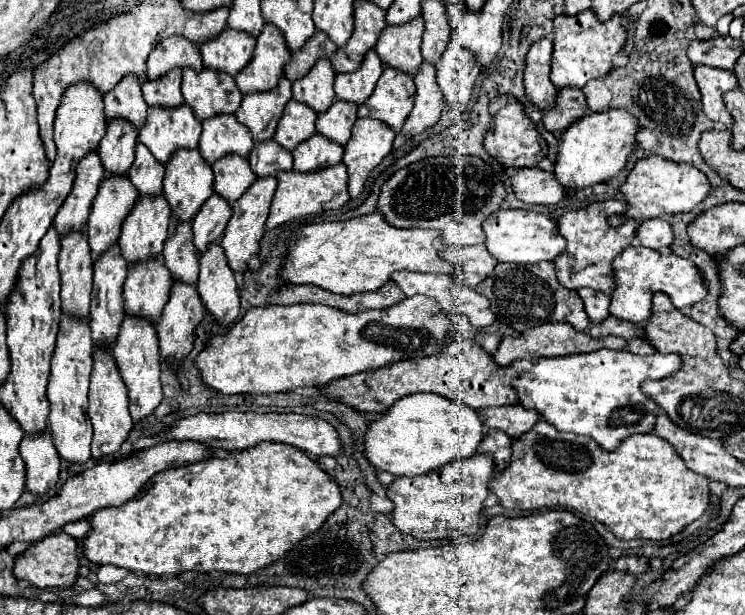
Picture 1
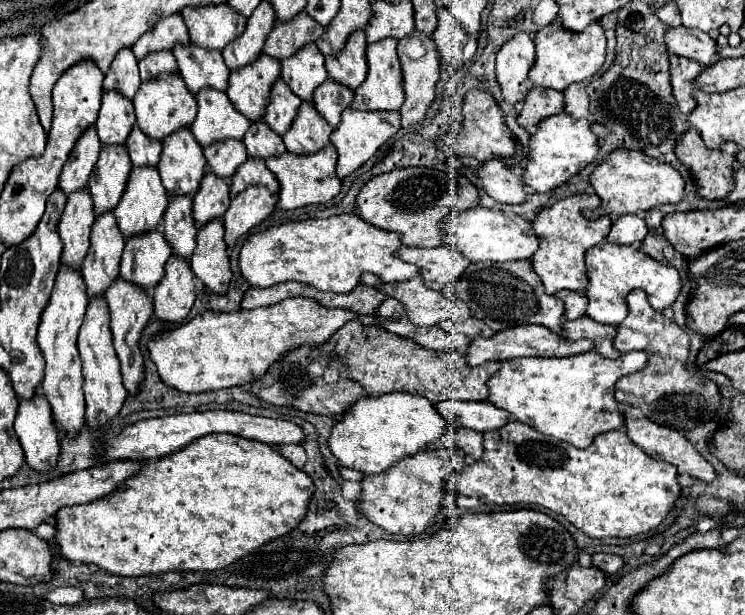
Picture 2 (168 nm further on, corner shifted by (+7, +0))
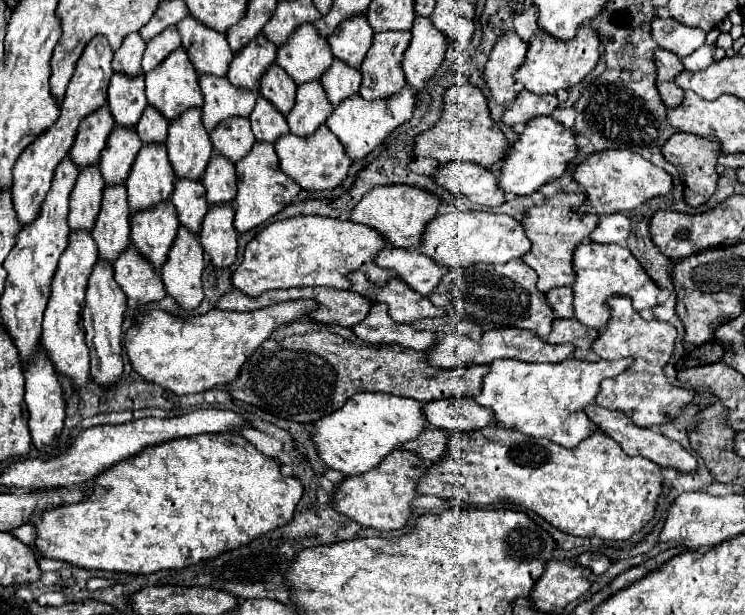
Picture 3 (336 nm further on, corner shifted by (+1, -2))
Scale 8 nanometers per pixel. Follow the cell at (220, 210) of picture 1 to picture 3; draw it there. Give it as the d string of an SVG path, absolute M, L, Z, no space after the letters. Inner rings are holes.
M217 154L211 158L201 182L207 188L207 202L219 204L219 202L233 202L237 194L237 178L235 178L235 164L225 162L225 158L217 158Z

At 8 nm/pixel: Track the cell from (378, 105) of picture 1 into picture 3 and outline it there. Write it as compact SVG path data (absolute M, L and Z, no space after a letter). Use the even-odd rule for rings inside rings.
M387 30L373 36L373 46L361 64L363 82L359 94L365 100L379 100L397 94L405 76L401 70L403 52L407 50L411 32L407 30Z

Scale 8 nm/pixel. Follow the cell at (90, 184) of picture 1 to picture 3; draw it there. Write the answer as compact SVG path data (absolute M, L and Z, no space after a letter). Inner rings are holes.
M105 104L101 110L95 110L89 114L89 118L81 120L81 126L77 130L77 138L71 148L73 162L77 168L85 168L99 160L101 150L107 144L107 138L113 130L113 116L109 114L109 106Z

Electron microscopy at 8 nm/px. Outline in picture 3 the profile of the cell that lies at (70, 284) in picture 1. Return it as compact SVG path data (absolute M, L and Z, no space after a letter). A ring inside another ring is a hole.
M97 164L85 166L79 170L77 184L71 192L71 212L69 212L69 228L71 230L91 230L95 218L101 208L105 180L97 170Z

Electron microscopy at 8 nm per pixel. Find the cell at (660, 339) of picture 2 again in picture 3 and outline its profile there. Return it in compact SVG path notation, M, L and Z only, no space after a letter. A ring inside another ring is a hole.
M609 298L607 306L611 308L609 322L605 324L605 330L599 330L597 340L593 340L591 348L599 358L633 358L633 362L617 378L603 380L601 394L597 394L595 404L623 412L641 428L667 424L669 420L677 418L677 414L683 412L685 406L695 398L695 392L669 384L663 374L663 366L669 362L669 356L673 352L677 330L667 322L645 322L633 310L629 298Z

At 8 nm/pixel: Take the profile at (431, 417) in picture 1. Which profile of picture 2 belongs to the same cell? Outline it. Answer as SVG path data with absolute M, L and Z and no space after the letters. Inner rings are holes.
M383 394L377 398L361 398L359 402L355 402L343 416L343 420L339 420L329 436L329 448L335 454L335 458L341 462L341 466L353 468L353 470L361 470L363 474L381 474L387 468L395 466L399 460L407 458L407 456L415 456L419 452L425 452L427 446L435 440L439 440L441 436L445 436L449 428L449 422L439 416L437 408L423 396L417 394Z

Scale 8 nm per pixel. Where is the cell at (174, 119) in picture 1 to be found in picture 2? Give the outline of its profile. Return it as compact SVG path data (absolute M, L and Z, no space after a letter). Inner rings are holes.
M179 74L161 76L159 80L143 82L139 92L135 94L133 106L135 106L135 116L137 116L139 130L145 136L149 136L153 140L159 140L159 142L163 138L167 138L169 134L191 126L193 120L195 120L195 114L197 114L197 100L195 100L195 96L191 96L191 92L187 92L187 86L183 84Z

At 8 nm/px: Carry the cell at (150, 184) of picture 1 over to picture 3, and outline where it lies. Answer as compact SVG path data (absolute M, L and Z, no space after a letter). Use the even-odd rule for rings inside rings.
M153 106L145 108L141 120L135 126L135 130L137 130L137 134L139 134L139 138L141 138L143 144L165 142L167 128L169 128L169 122L165 122L165 118L161 118L161 114L157 114L153 110Z

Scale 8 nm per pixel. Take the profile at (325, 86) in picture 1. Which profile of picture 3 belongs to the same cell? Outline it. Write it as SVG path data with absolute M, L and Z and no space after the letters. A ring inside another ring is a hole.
M305 22L305 26L299 26L299 30L289 36L289 42L277 50L275 62L295 80L295 84L303 84L319 80L331 66L333 54L329 42L317 34L317 28Z

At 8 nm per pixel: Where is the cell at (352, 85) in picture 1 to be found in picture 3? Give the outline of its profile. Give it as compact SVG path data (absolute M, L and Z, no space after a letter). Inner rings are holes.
M365 14L357 18L349 18L349 22L341 22L333 32L333 38L327 38L333 50L333 56L345 60L351 68L359 68L367 50L371 48L373 30L365 20Z

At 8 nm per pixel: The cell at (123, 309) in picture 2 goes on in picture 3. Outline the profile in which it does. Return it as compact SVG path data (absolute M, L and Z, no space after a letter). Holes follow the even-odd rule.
M129 244L129 250L113 262L115 268L115 280L127 294L127 306L137 308L139 304L149 304L153 300L161 300L167 292L161 282L161 276L133 246Z

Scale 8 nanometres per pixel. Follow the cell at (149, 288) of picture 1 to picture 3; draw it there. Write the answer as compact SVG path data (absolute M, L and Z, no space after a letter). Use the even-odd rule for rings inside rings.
M171 202L157 206L157 210L145 210L145 214L131 216L131 242L157 270L165 264L177 230L177 210Z

